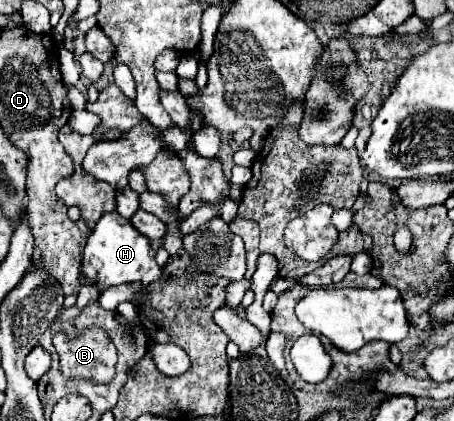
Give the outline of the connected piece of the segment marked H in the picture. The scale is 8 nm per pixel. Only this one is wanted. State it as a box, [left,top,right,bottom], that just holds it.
[58,212,162,322]

